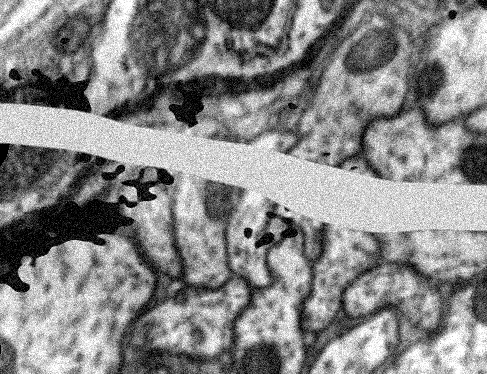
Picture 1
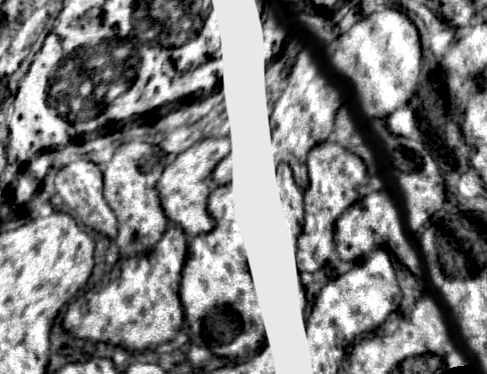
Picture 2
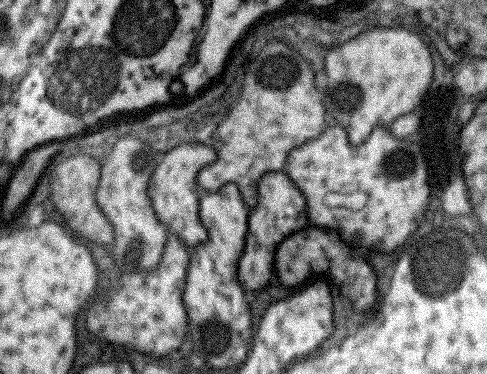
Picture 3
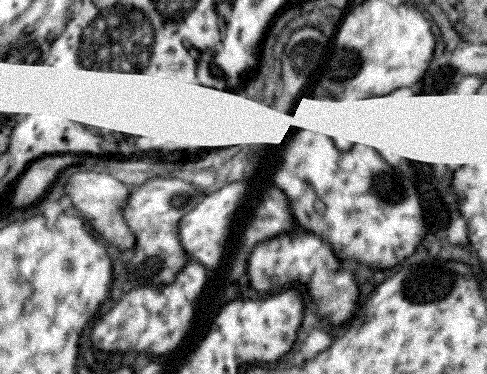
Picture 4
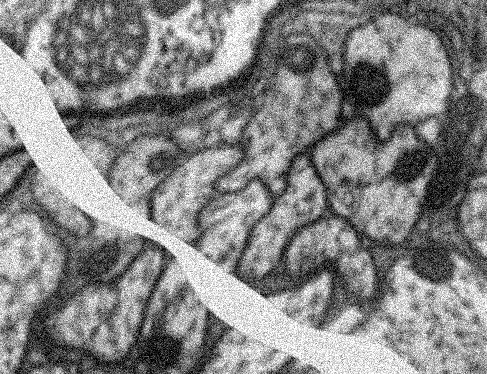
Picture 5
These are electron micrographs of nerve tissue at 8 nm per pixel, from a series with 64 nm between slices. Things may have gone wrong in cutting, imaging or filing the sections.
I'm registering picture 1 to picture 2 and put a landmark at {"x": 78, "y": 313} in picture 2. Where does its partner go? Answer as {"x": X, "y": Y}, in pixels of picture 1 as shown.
{"x": 143, "y": 328}

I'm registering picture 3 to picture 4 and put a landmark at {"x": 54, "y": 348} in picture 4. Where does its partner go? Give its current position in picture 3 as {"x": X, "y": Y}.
{"x": 51, "y": 326}

